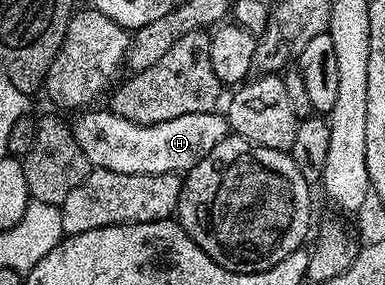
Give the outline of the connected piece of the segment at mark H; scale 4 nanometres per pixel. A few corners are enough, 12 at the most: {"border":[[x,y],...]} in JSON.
{"border":[[84,111],[89,166],[183,175],[222,138],[223,112],[139,125]]}

